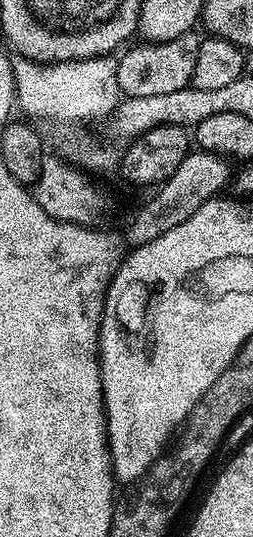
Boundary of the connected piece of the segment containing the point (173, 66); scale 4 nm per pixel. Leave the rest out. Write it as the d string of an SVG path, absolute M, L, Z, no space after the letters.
M193 30L178 34L178 38L170 38L157 44L140 42L137 48L129 47L124 50L129 52L121 51L116 62L116 77L121 93L125 97L150 98L153 94L170 94L173 90L189 87L202 39L201 33L198 33L199 31Z

